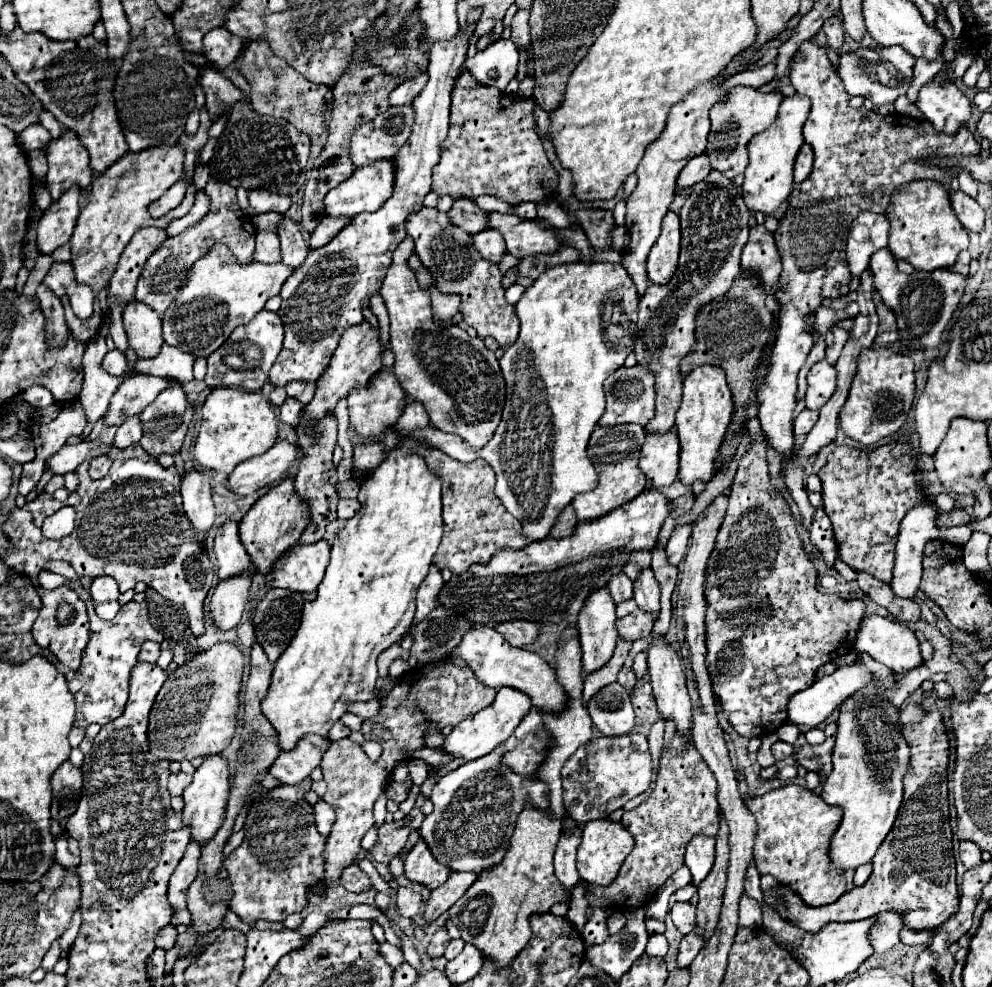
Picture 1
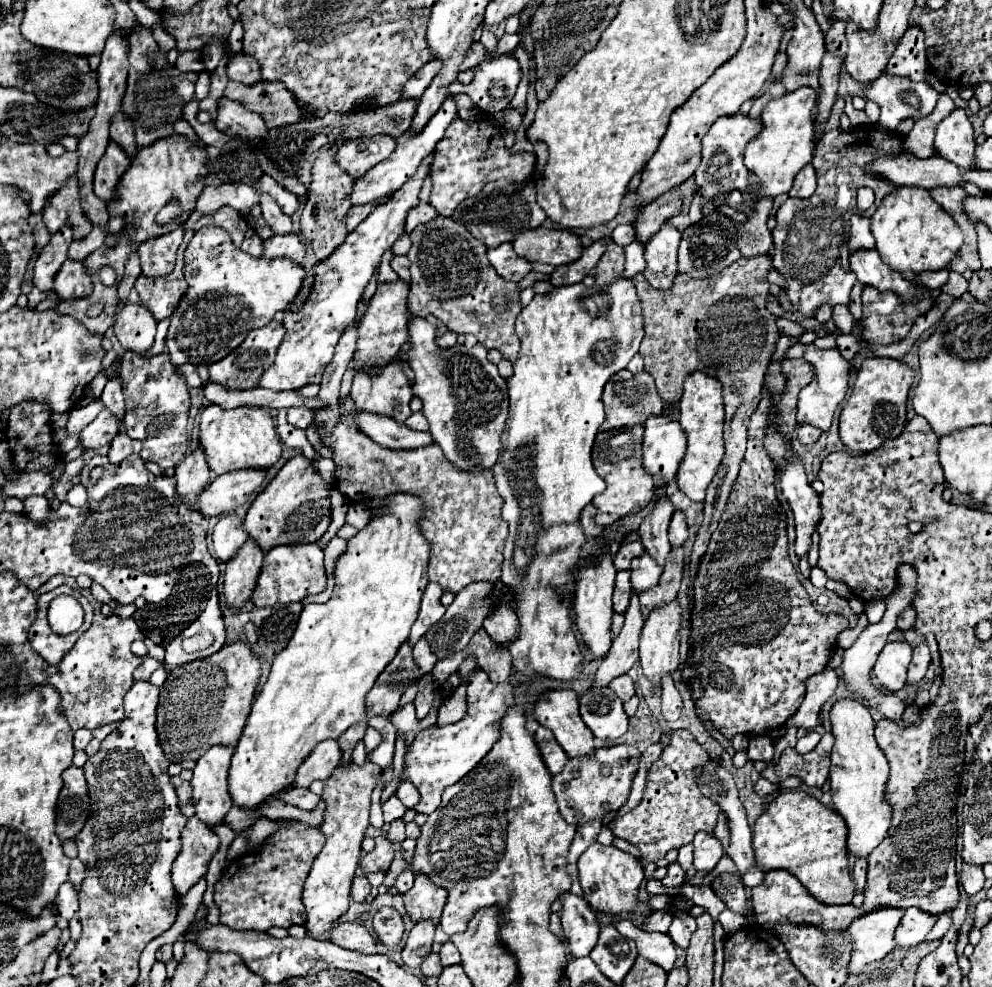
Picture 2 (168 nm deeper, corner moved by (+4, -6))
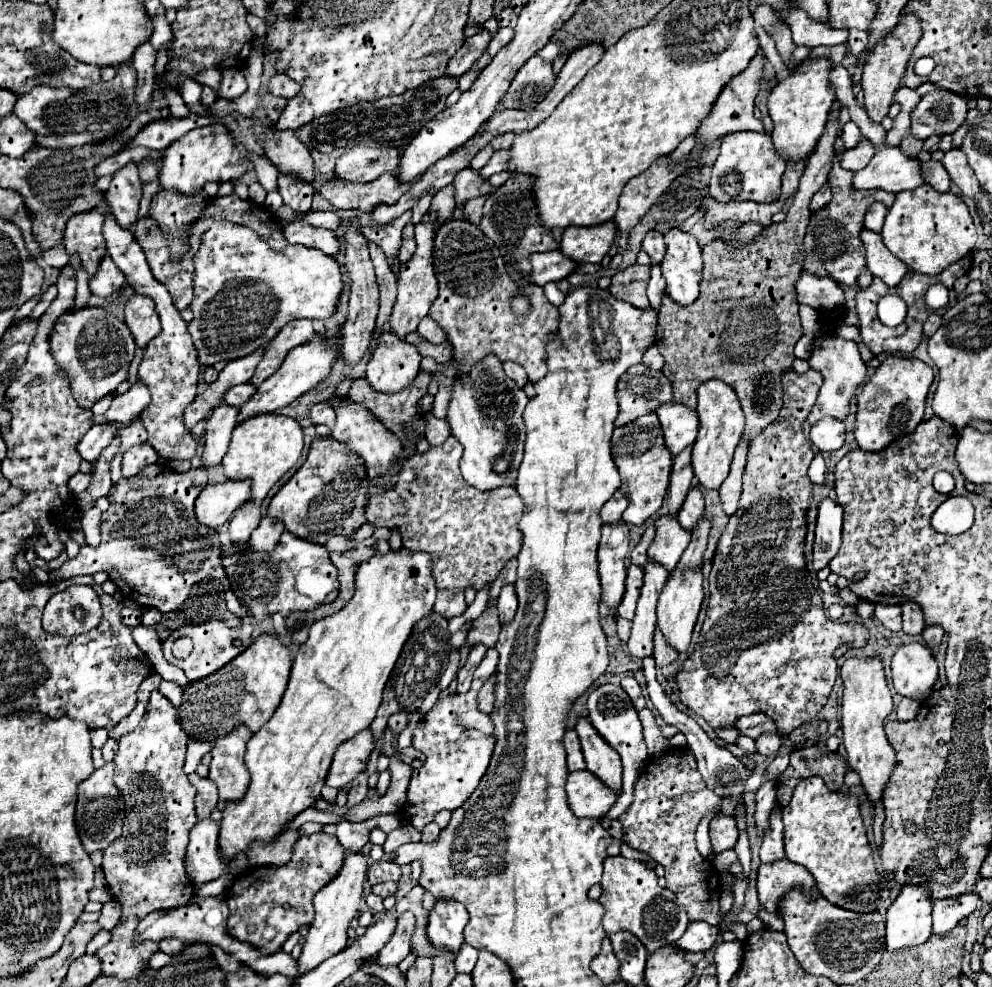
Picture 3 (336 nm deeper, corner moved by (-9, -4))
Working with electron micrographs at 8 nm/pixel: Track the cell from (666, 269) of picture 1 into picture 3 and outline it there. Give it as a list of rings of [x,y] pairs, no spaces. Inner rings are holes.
[[[670,228],[664,234],[664,240],[668,246],[662,260],[666,294],[678,304],[688,306],[700,294],[698,282],[702,272],[702,256],[698,240],[680,228]]]

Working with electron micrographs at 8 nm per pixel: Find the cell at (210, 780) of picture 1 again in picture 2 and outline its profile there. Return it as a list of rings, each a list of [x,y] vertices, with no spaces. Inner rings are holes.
[[[211,746],[193,770],[193,796],[195,796],[195,816],[207,826],[221,824],[223,816],[233,806],[227,790],[227,770],[233,756],[229,746]]]

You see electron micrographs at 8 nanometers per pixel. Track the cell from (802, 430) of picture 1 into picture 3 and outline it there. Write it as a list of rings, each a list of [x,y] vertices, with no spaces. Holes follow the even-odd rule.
[[[832,418],[820,420],[820,424],[814,424],[810,430],[810,442],[820,452],[838,450],[844,444],[844,422]]]

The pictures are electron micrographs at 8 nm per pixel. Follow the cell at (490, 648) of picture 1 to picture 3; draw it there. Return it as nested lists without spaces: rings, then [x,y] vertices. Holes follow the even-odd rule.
[[[580,716],[574,724],[574,730],[580,738],[586,768],[596,774],[600,780],[604,780],[608,786],[622,790],[622,762],[614,748],[608,746],[608,742],[598,734],[598,730],[590,724],[586,716]]]

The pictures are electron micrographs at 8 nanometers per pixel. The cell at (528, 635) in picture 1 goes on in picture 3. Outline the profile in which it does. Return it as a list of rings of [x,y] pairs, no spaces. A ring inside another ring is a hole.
[[[508,586],[504,588],[504,592],[500,592],[500,598],[498,598],[498,616],[502,626],[508,626],[514,620],[516,608],[518,608],[518,600],[516,600],[514,586]]]

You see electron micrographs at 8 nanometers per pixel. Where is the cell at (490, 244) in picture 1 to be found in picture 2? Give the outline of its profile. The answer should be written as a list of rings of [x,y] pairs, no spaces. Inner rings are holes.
[[[501,244],[497,248],[491,248],[487,252],[493,268],[505,278],[505,280],[513,280],[513,282],[519,282],[523,280],[525,274],[531,272],[531,264],[517,256],[515,250],[511,250],[511,244]]]

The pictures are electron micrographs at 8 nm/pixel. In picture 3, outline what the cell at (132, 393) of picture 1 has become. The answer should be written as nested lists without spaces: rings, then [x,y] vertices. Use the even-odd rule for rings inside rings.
[[[104,422],[104,424],[96,424],[92,426],[84,438],[80,440],[78,444],[78,452],[84,460],[88,462],[94,462],[100,452],[116,438],[116,430],[118,430],[118,424],[116,422]]]

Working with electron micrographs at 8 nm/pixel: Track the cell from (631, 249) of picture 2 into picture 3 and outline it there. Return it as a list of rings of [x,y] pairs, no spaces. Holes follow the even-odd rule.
[[[650,264],[650,280],[648,280],[648,300],[652,304],[652,308],[660,308],[660,300],[662,300],[662,292],[664,292],[666,284],[664,284],[664,276],[660,272],[660,264]]]

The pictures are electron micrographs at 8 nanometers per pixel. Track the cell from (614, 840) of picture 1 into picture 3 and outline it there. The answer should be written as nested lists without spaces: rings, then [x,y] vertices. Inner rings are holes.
[[[608,856],[604,860],[604,876],[602,876],[602,896],[598,902],[604,906],[604,930],[608,934],[618,930],[630,930],[636,934],[646,950],[652,954],[654,950],[676,942],[686,926],[688,916],[686,910],[676,904],[676,896],[666,888],[658,886],[658,876],[654,868],[646,866],[640,860],[626,860],[624,856]]]

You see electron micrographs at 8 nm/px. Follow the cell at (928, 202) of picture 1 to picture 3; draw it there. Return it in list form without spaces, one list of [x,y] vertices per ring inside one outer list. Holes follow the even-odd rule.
[[[930,184],[896,194],[882,226],[882,240],[888,250],[908,268],[920,274],[936,274],[962,260],[976,246],[976,226],[968,206],[952,192],[936,192]]]

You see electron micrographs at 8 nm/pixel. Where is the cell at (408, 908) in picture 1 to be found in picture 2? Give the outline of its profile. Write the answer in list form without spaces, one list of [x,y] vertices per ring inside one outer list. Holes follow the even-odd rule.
[[[381,908],[373,916],[373,928],[379,942],[387,948],[399,944],[399,940],[403,938],[403,918],[395,908]]]

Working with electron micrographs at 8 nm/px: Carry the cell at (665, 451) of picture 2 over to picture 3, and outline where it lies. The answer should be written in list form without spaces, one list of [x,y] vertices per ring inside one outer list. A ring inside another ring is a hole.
[[[668,402],[664,406],[660,406],[656,410],[660,424],[662,424],[662,432],[664,432],[664,440],[666,440],[666,448],[670,450],[672,456],[680,454],[684,448],[692,446],[696,436],[698,436],[698,416],[694,410],[686,408],[684,404],[678,402]]]

